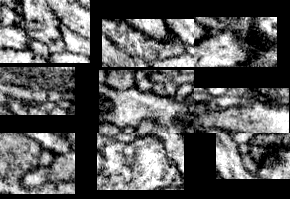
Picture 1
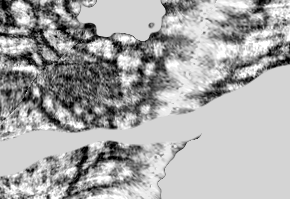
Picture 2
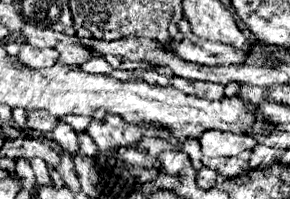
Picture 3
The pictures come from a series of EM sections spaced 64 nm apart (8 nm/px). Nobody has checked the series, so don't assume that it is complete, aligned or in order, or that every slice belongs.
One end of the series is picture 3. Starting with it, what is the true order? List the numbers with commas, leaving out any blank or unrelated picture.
3, 1, 2

